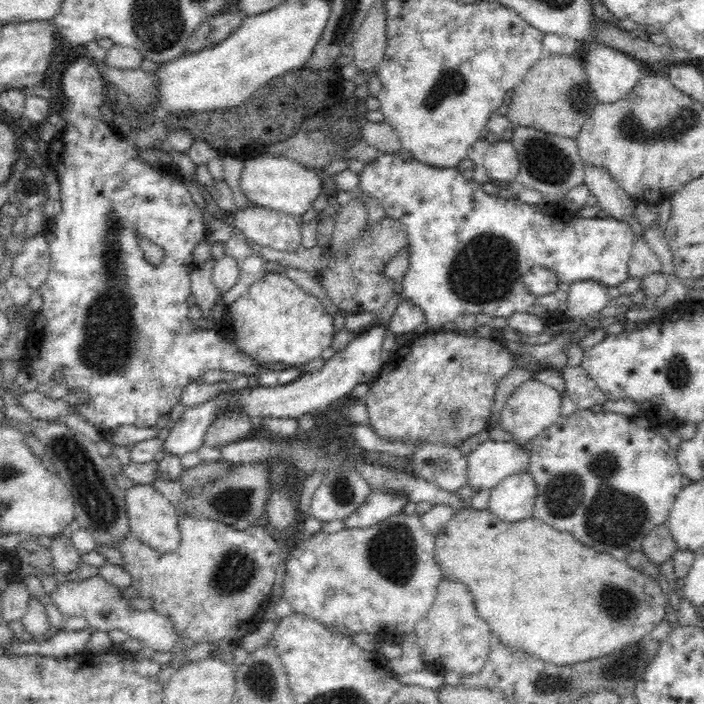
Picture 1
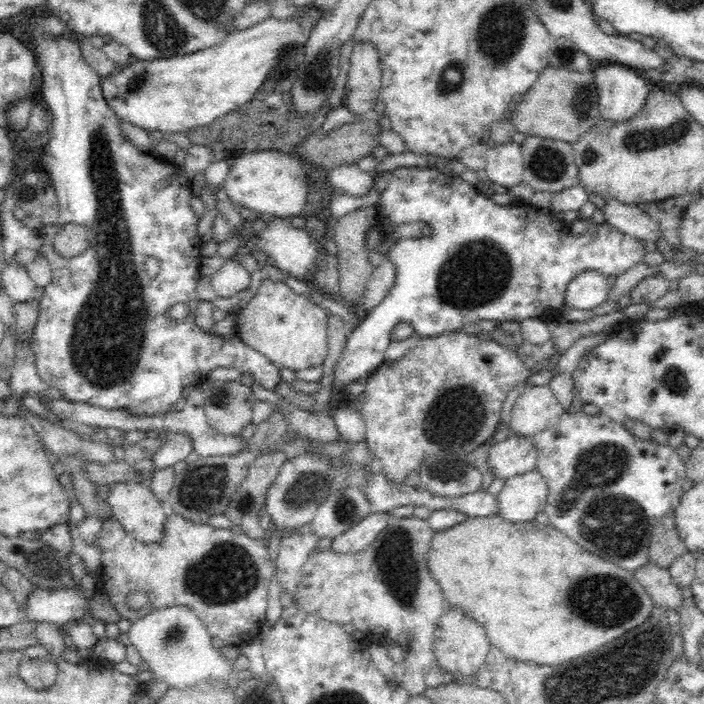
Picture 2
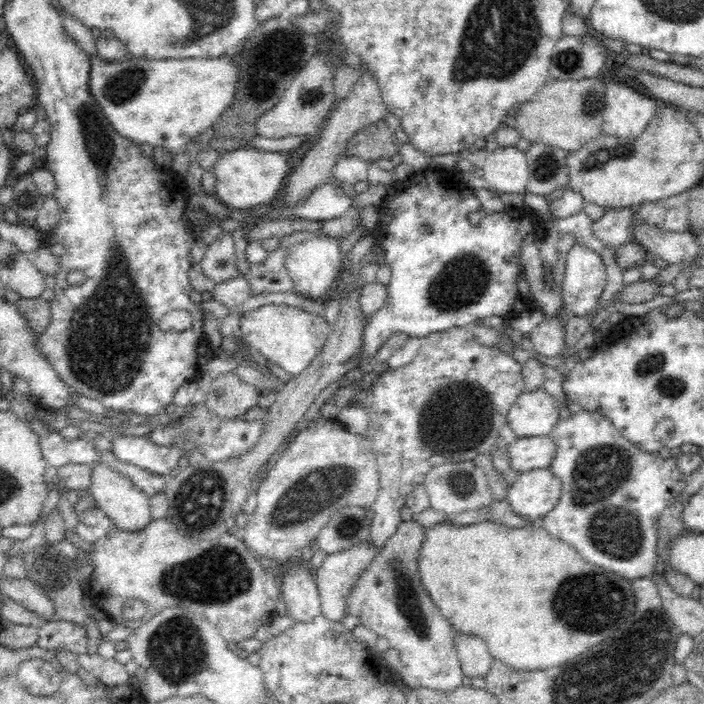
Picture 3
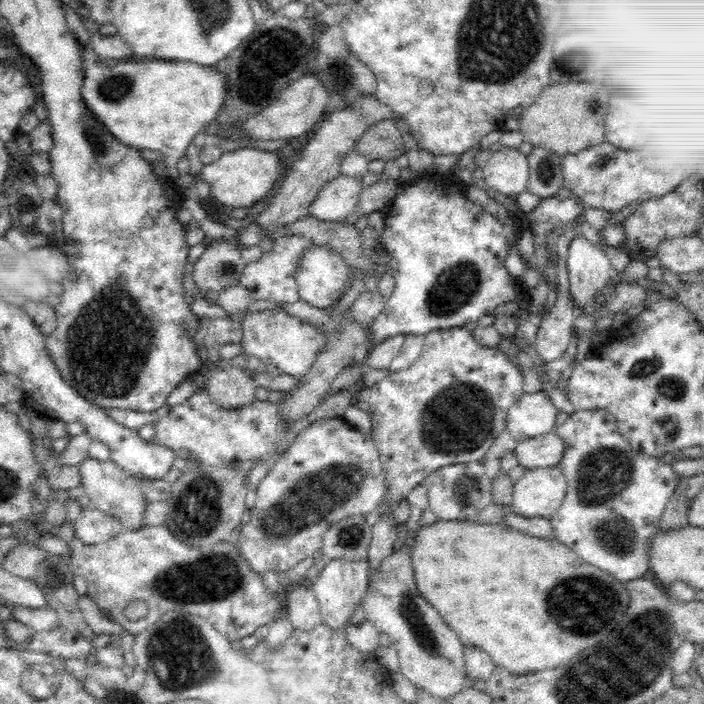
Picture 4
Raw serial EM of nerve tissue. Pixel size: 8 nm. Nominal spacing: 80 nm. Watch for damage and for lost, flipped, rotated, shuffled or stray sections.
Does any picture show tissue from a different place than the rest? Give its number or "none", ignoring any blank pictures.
none

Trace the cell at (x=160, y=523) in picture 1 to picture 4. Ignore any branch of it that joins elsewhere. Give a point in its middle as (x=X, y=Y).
(x=110, y=490)

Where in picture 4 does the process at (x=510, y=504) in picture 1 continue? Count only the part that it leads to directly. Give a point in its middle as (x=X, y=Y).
(x=538, y=493)

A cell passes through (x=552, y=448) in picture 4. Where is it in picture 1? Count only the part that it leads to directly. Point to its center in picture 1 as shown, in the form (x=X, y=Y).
(x=490, y=463)

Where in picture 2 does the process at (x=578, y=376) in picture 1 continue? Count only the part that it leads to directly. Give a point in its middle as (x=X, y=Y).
(x=447, y=394)

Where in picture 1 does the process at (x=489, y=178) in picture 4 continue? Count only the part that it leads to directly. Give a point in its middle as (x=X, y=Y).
(x=501, y=161)

